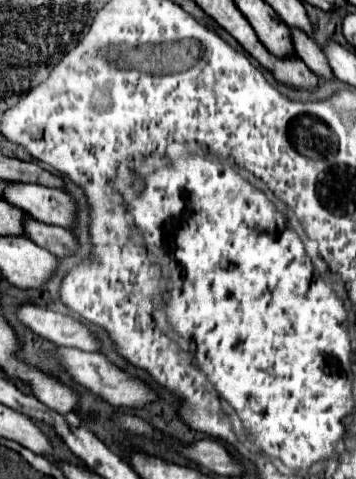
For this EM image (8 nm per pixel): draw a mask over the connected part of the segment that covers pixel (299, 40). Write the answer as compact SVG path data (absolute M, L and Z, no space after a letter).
M291 28L291 36L293 36L297 56L303 58L303 62L309 66L309 70L315 72L323 80L333 80L333 70L331 70L331 66L327 66L327 58L323 54L323 50L315 44L315 40L297 28Z

